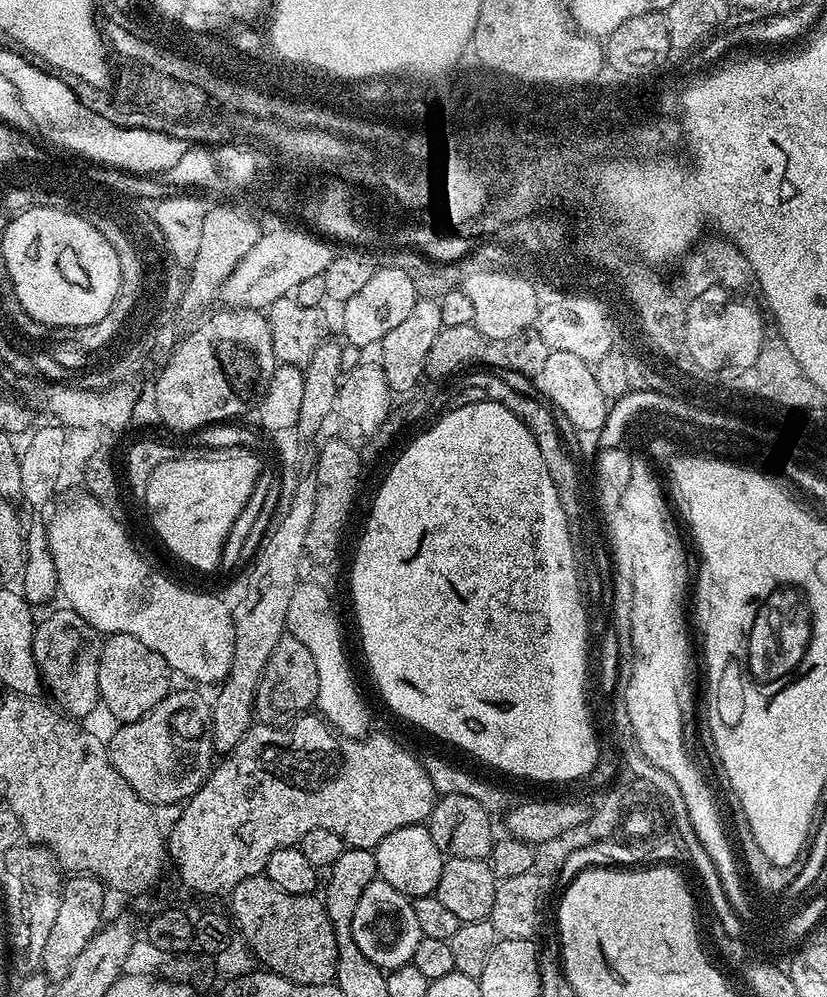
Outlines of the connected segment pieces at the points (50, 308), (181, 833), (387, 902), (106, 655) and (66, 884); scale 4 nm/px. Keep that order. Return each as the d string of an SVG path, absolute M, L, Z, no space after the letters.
M34 207L18 213L6 226L3 253L18 308L49 329L99 323L120 293L118 254L108 252L104 239L71 210Z
M305 714L287 726L253 727L238 741L236 747L227 753L226 758L221 759L224 761L221 764L219 761L213 767L212 773L208 775L208 780L192 795L192 799L179 809L179 811L181 810L180 817L177 818L176 825L172 828L172 836L170 832L167 837L166 847L169 857L174 864L176 860L177 866L180 867L181 882L192 892L205 892L208 896L220 896L224 892L225 895L231 893L232 888L238 886L238 882L251 876L261 875L270 854L274 854L274 850L299 845L300 839L306 834L310 834L310 830L334 830L334 834L338 834L344 839L345 845L375 850L378 842L382 842L382 838L386 838L386 834L394 834L394 830L402 830L402 826L424 824L432 812L432 807L436 804L438 793L430 782L421 757L418 758L414 753L407 752L398 741L391 740L390 737L383 736L380 732L375 732L373 731L363 738L341 736L316 714Z
M379 878L372 880L362 892L357 909L354 910L351 933L354 934L354 942L357 943L358 950L362 951L370 962L374 962L386 972L411 963L415 947L422 938L412 900L395 890L390 883Z
M114 632L103 641L98 666L98 686L100 700L112 720L129 724L142 718L150 710L154 710L154 706L158 706L158 702L162 702L162 698L168 696L173 687L172 679L174 676L166 658L150 650L150 646L138 642L138 638L130 634Z
M72 874L63 881L58 918L54 918L50 938L46 938L46 948L40 955L43 975L47 976L49 981L61 980L70 970L70 966L74 966L74 958L78 958L78 954L86 950L93 936L100 931L105 919L104 892L106 893L106 885L96 876Z

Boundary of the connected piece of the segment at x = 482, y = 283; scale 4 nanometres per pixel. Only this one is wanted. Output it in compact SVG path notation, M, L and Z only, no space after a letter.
M512 273L476 274L465 278L463 289L470 302L474 305L472 323L489 342L507 342L514 334L529 331L536 323L542 303L542 296L536 293L536 288L527 275L515 276Z

